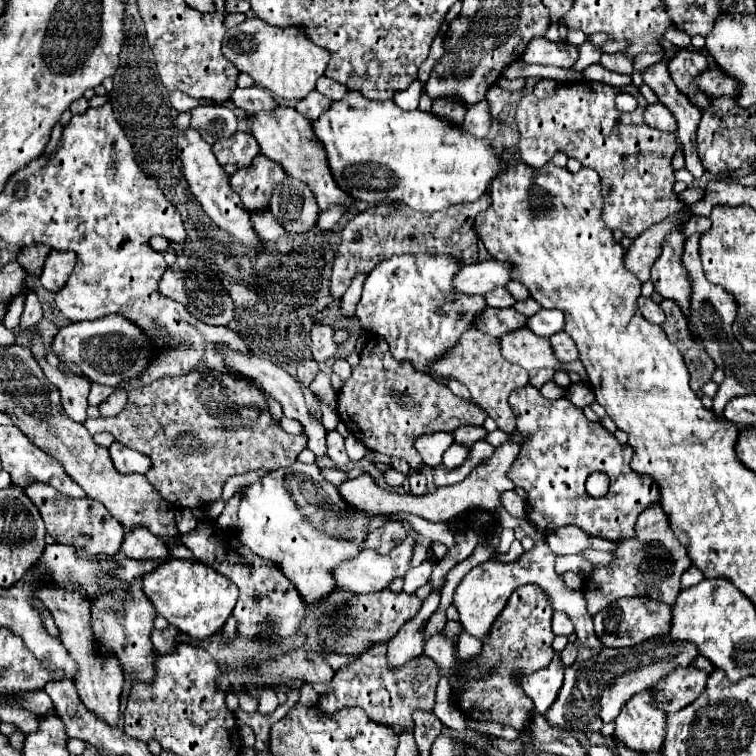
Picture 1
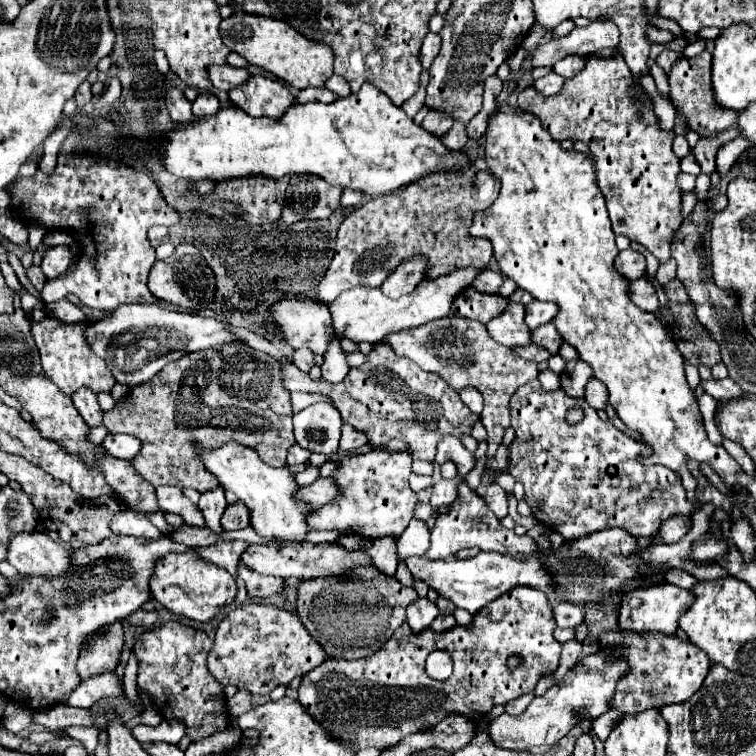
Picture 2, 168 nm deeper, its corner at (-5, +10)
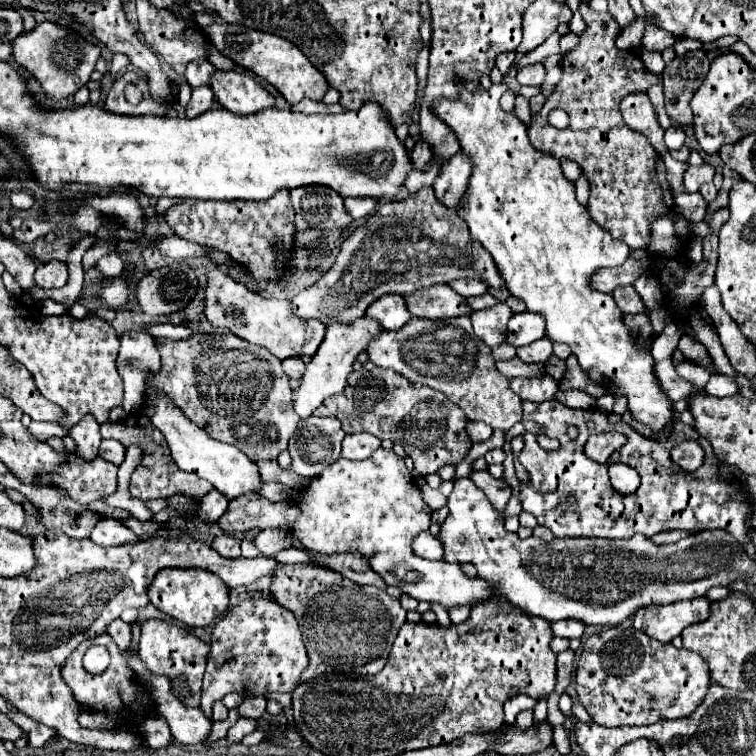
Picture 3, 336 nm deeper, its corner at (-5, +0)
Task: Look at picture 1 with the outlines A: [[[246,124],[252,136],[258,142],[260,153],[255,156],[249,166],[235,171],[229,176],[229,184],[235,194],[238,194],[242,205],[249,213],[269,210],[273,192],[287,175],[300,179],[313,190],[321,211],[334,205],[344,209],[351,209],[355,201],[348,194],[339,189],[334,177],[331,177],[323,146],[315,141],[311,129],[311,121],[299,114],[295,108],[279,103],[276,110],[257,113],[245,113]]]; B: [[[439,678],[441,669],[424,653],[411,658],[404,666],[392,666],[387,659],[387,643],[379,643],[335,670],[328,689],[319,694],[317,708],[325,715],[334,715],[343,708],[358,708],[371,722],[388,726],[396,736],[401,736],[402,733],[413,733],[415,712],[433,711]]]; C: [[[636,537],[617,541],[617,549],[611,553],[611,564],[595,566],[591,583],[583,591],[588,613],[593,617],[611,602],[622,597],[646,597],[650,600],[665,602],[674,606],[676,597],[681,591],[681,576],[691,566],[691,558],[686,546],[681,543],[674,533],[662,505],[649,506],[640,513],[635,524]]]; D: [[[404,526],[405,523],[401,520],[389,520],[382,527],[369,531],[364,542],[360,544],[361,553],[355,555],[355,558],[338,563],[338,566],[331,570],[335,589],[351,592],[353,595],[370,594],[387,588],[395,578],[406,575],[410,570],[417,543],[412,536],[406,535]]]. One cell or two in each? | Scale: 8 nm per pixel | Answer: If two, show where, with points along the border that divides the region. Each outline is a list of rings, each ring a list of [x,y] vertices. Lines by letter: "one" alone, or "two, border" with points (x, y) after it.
A: two, border (260, 153), (277, 161), (286, 175)
B: one
C: one
D: two, border (407, 536), (384, 554), (377, 553), (369, 548), (361, 549)

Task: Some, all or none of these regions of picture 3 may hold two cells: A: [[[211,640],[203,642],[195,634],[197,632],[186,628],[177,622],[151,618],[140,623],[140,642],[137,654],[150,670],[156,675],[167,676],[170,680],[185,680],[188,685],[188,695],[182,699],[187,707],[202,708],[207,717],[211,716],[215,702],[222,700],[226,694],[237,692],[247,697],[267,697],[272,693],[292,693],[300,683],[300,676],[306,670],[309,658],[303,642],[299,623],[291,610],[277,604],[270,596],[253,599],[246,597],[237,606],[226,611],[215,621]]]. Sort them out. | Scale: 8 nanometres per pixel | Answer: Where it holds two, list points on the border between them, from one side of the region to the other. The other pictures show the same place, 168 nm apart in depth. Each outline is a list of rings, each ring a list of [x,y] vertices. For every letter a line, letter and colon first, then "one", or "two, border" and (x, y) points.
A: two, border (208, 641), (209, 650), (201, 680), (199, 703)

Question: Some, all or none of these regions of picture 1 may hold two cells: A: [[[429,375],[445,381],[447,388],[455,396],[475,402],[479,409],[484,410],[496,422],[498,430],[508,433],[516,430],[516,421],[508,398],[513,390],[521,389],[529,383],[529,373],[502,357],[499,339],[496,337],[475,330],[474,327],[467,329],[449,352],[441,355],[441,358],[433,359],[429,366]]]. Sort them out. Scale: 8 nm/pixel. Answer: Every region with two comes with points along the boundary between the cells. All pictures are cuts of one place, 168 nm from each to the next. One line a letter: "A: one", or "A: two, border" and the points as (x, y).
A: two, border (445, 381), (449, 378), (459, 381), (469, 392), (472, 400)

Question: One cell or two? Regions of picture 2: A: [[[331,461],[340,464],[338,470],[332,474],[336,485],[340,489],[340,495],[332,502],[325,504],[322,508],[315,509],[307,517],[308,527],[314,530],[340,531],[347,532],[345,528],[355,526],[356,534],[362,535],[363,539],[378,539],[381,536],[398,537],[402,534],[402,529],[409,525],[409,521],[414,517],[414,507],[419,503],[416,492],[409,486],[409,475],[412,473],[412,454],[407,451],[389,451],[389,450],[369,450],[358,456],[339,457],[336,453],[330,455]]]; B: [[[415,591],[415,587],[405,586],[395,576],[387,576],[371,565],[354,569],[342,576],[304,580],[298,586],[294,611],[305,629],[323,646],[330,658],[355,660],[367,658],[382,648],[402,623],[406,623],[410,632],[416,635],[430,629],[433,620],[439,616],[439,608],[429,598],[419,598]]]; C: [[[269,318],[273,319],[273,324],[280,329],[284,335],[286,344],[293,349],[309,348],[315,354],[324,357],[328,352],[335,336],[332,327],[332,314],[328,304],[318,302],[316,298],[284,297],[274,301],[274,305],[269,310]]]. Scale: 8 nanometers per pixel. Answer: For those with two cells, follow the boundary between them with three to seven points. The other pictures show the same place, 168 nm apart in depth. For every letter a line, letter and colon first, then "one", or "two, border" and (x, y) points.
A: one
B: two, border (418, 598), (405, 609), (406, 622)
C: one

